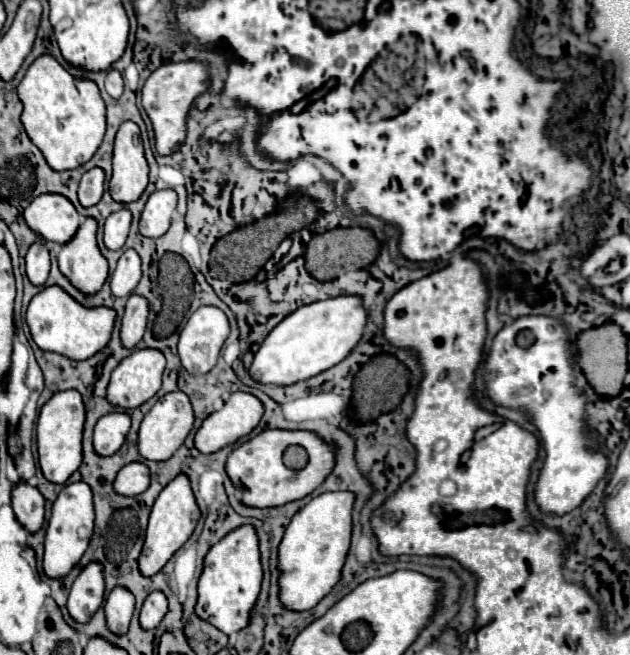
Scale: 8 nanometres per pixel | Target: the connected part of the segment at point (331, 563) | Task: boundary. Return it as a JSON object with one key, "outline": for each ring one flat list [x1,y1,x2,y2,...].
{"outline":[[326,492,312,498,302,510,294,514,278,548,280,600,286,608,314,608,342,578,342,568,350,550,354,502,354,492]]}

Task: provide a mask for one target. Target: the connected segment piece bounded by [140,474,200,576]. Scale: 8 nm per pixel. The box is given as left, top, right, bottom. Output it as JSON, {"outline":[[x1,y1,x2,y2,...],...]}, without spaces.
{"outline":[[178,474,156,498,148,522,148,532,146,532,146,542,140,554,140,572,144,576,154,576,158,574,164,564,172,558,172,554,184,546,184,542,192,536,196,524,200,520,200,508,194,498,194,490,190,486,190,478,186,474]]}

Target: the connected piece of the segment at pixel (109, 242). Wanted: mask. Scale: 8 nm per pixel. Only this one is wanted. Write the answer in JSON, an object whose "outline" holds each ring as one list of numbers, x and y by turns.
{"outline":[[122,208,108,216,104,224,104,244,110,250,120,250,124,246,130,232,130,222,132,222,132,212,128,208]]}

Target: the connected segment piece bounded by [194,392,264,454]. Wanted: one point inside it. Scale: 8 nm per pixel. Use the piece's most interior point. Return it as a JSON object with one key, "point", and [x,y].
{"point":[240,415]}

